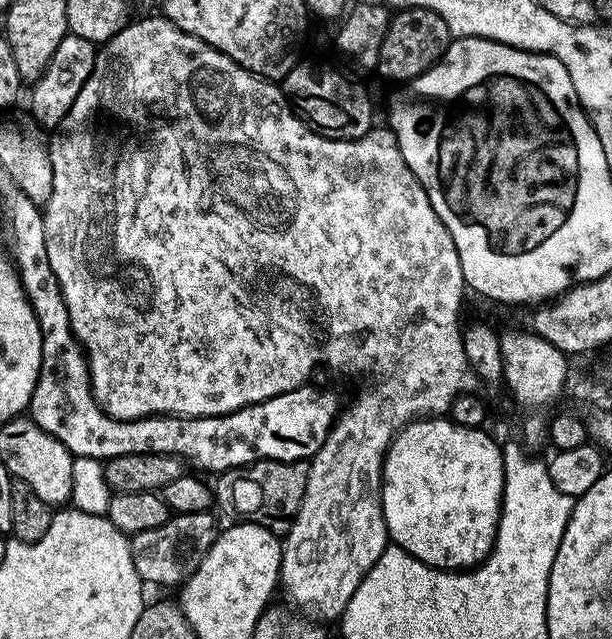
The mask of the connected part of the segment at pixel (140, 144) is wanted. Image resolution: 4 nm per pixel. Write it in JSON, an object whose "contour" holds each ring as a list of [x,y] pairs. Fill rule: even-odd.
{"contour":[[[156,16],[139,18],[136,22],[135,19],[128,21],[123,30],[117,32],[117,36],[102,43],[95,55],[93,72],[89,80],[85,80],[85,88],[77,92],[73,108],[69,108],[65,120],[61,120],[61,124],[50,135],[49,145],[53,160],[53,192],[41,210],[49,268],[53,268],[53,276],[57,276],[57,284],[69,312],[71,331],[87,356],[93,396],[109,416],[129,420],[150,418],[153,414],[182,414],[188,418],[231,414],[243,406],[253,406],[257,402],[297,389],[310,379],[307,377],[322,362],[339,374],[368,374],[371,377],[372,386],[365,387],[356,396],[355,403],[336,417],[325,444],[319,450],[318,460],[310,463],[305,496],[301,500],[301,508],[290,519],[291,531],[287,538],[285,534],[283,559],[279,569],[281,590],[287,593],[286,601],[298,613],[324,623],[334,618],[335,621],[342,619],[349,600],[353,600],[353,592],[357,592],[357,584],[365,580],[369,568],[377,564],[377,556],[381,556],[381,552],[385,552],[389,545],[383,515],[383,458],[391,447],[391,441],[411,422],[446,415],[457,398],[474,391],[477,386],[475,373],[465,356],[463,331],[459,322],[459,309],[463,306],[465,291],[461,260],[457,256],[453,236],[449,236],[445,224],[441,224],[437,212],[433,212],[433,204],[429,204],[429,196],[417,176],[413,176],[409,164],[405,164],[405,156],[401,156],[394,132],[389,128],[372,128],[365,136],[348,142],[321,136],[299,117],[287,101],[287,95],[274,81],[258,78],[220,50],[204,44],[197,36],[189,36],[167,18]],[[265,146],[287,146],[283,152],[285,168],[297,164],[295,160],[307,160],[305,164],[311,164],[313,158],[315,194],[307,194],[305,188],[299,188],[295,184],[295,174],[291,176],[289,170],[281,168],[279,152]],[[259,150],[267,156],[261,168],[273,174],[275,186],[259,188]],[[291,188],[295,188],[293,198],[291,194],[273,198],[275,190],[291,192]],[[257,204],[265,204],[267,208],[263,210],[271,210],[271,214],[263,214],[261,218],[257,216],[255,220],[255,212],[251,208],[257,208]],[[267,220],[273,226],[273,220],[277,220],[279,228],[263,228]]]}

